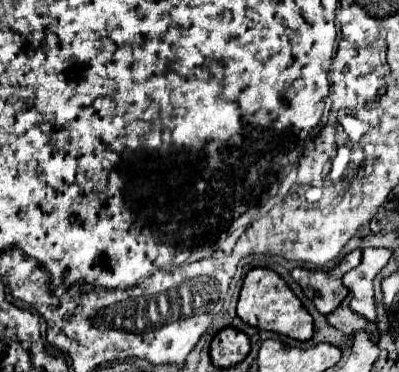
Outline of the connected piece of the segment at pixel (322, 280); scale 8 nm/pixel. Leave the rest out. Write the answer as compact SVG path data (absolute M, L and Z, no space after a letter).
M353 250L351 254L347 254L341 260L341 264L335 268L335 272L323 272L323 270L309 272L303 268L293 268L291 276L295 282L301 284L305 296L313 300L315 308L321 314L329 314L349 294L349 290L341 282L343 274L349 272L351 268L355 268L359 262L361 262L361 250Z

